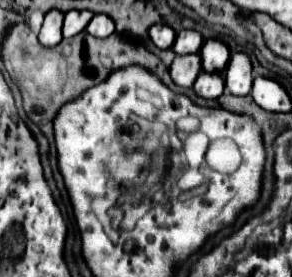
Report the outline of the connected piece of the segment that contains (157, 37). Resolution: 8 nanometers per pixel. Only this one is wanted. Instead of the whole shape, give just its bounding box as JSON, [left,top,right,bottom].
[149,23,175,49]

